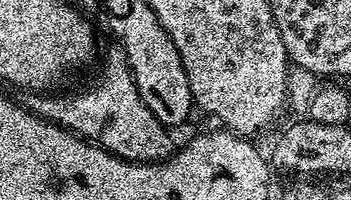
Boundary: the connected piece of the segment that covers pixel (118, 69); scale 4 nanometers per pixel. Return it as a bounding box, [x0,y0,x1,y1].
[27,51,175,163]

